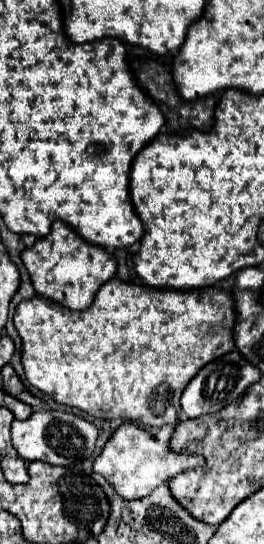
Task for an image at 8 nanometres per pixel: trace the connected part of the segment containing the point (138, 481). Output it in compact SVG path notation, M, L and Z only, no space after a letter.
M123 423L113 433L109 443L103 447L101 455L95 459L93 469L95 473L101 473L123 499L141 499L149 495L153 489L157 489L163 481L173 479L185 469L203 467L203 465L205 463L201 455L187 455L187 453L171 451L169 443L159 441L151 431L141 429L135 423Z

